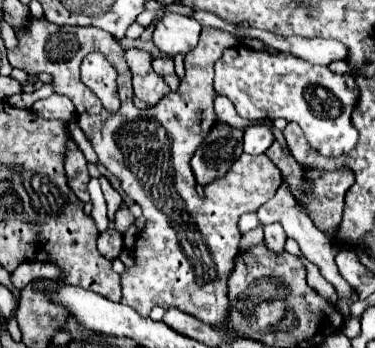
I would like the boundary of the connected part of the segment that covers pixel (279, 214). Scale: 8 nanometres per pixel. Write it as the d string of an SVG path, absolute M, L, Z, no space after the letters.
M282 185L282 187L276 191L276 195L274 195L266 205L262 205L262 207L258 209L256 215L258 215L258 219L260 219L264 225L280 223L280 225L284 227L286 235L298 241L298 245L300 245L304 257L306 257L310 263L314 263L314 265L320 269L322 277L324 277L326 281L330 281L330 283L336 287L338 297L340 297L340 301L338 301L338 309L342 311L344 319L348 319L348 315L350 315L350 295L352 295L352 287L340 277L340 273L338 273L338 269L336 269L334 255L336 255L338 251L332 249L330 243L328 243L328 239L326 239L326 235L322 235L322 231L318 231L318 229L314 227L314 223L310 223L310 217L304 215L304 211L300 209L300 205L298 205L298 203L294 201L294 197L286 191L286 185Z

